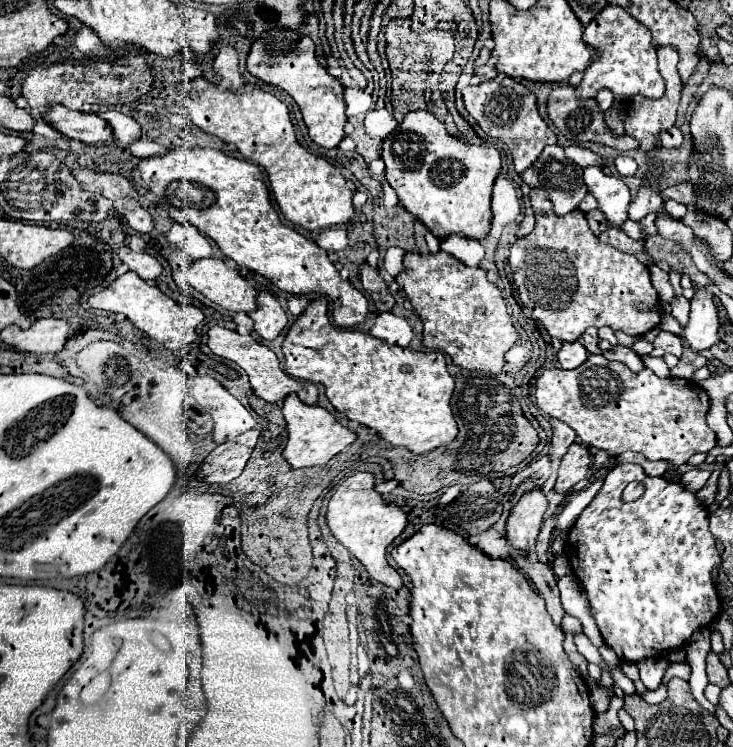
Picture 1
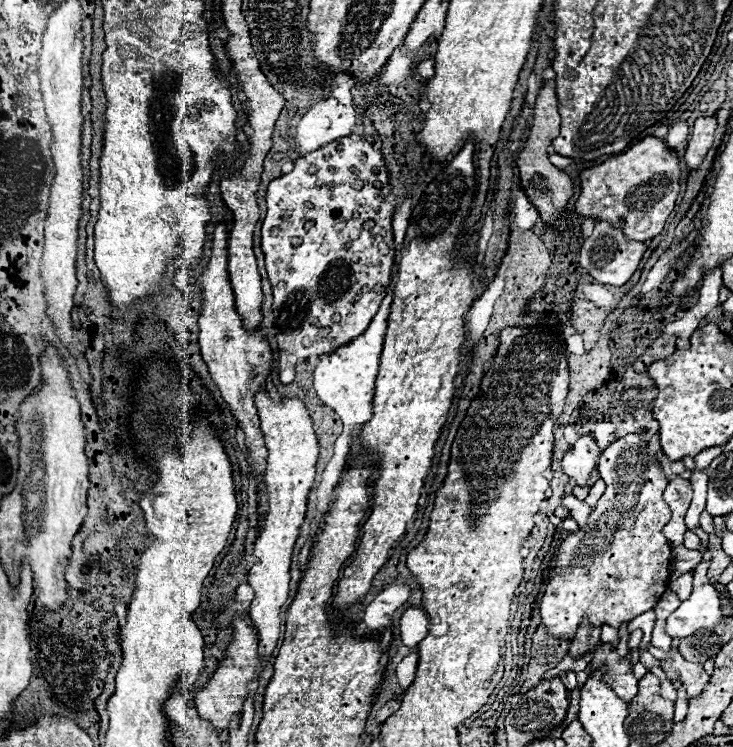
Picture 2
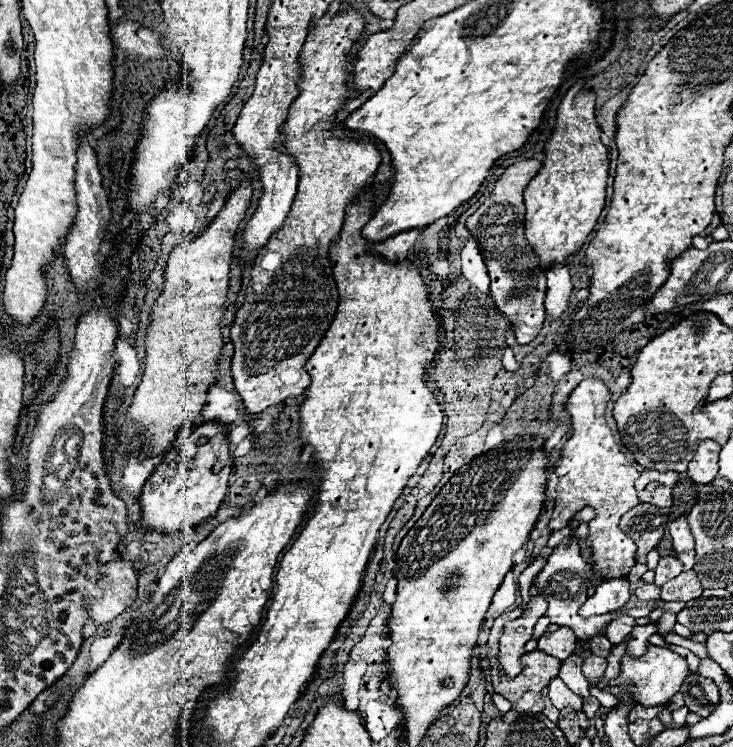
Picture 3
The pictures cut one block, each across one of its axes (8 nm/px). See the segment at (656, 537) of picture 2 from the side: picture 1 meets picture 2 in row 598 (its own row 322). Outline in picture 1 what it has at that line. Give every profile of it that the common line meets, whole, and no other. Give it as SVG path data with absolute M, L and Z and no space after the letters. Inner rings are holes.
M532 188L530 200L536 226L528 236L514 242L508 266L522 304L532 312L532 318L544 324L550 336L576 342L590 326L610 326L612 330L642 336L660 324L656 310L638 312L634 308L638 302L658 304L658 292L642 262L600 242L588 228L584 212L574 210L562 218L556 216L544 188Z

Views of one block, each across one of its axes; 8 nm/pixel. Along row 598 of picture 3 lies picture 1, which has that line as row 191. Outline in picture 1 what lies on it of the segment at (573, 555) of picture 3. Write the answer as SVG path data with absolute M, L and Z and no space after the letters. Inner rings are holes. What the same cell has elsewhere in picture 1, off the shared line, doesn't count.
M546 146L538 160L522 172L522 180L534 188L540 186L550 194L556 214L568 214L578 208L586 196L586 184L582 182L582 168L564 156L562 146Z

